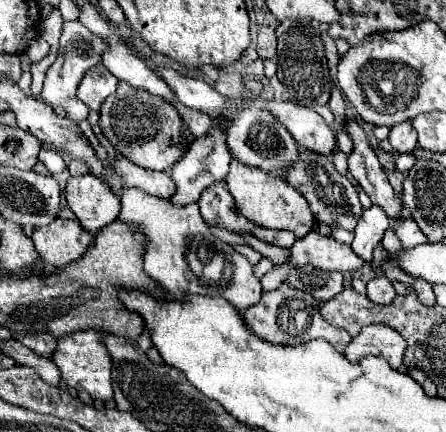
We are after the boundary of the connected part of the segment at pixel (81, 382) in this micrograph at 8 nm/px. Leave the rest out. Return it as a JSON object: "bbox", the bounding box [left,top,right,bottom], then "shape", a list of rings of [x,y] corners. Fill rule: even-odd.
{"bbox":[51,330,113,402],"shape":[[[79,330],[71,332],[69,336],[63,336],[57,340],[57,348],[51,356],[51,360],[61,370],[61,378],[67,388],[73,388],[77,392],[87,392],[91,400],[107,402],[113,398],[111,390],[111,358],[101,344],[101,336],[97,336],[97,330]]]}

